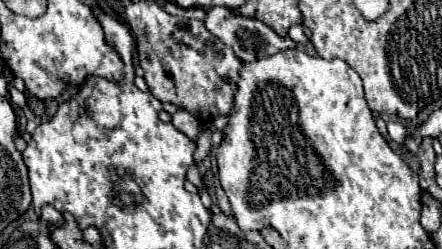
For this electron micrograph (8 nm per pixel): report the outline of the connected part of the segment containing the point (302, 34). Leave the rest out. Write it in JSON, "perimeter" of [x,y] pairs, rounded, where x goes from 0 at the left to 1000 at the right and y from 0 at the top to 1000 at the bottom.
{"perimeter":[[[670,96],[670,104],[661,104],[661,112],[652,120],[652,145],[656,145],[665,169],[688,177],[688,169],[701,161],[701,120],[697,120],[688,96]]]}

